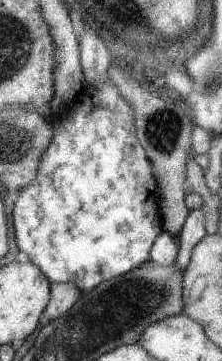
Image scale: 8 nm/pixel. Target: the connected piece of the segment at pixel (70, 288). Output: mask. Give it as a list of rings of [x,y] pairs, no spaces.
[[[74,281],[53,283],[52,299],[46,307],[46,311],[42,313],[41,325],[48,325],[54,319],[68,313],[81,300],[82,294],[83,292],[78,289],[78,285]]]

